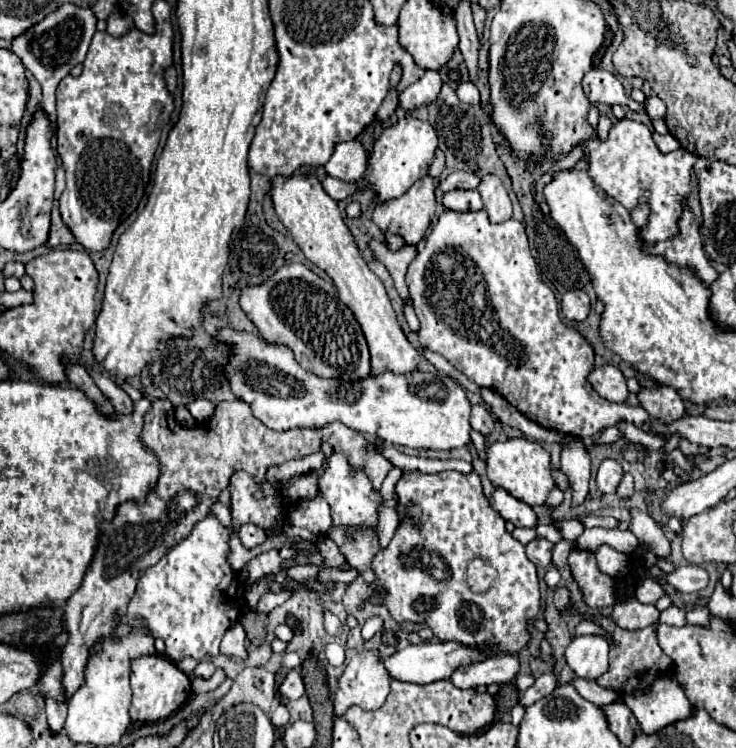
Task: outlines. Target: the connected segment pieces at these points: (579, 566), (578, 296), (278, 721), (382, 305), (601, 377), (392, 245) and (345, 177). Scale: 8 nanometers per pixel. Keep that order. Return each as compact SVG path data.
M574 550L568 558L568 564L572 568L574 578L578 580L578 586L584 594L586 604L592 610L600 610L604 606L614 606L616 604L616 596L612 592L614 586L616 586L616 578L606 576L598 570L594 552Z
M568 290L562 296L562 314L568 320L584 320L590 312L590 298L582 290Z
M282 702L276 706L276 710L272 712L270 718L272 718L272 724L278 726L278 728L282 728L282 726L286 726L290 722L290 714L288 714L288 710L286 710L286 706Z
M312 174L290 178L276 176L270 180L270 184L274 208L278 208L278 218L288 228L294 242L302 248L306 258L332 278L340 300L354 312L354 318L362 326L372 356L372 374L378 376L388 370L394 374L414 372L418 368L420 354L404 336L384 284L376 274L370 272L364 258L360 256L354 238L342 220L336 200L324 192L322 184Z
M616 366L594 368L588 380L594 386L594 390L610 402L626 402L626 398L630 394L628 386L626 386L626 378Z
M384 232L384 236L386 236L386 246L388 246L388 250L390 250L390 252L402 250L402 248L406 246L406 242L404 242L404 238L402 238L400 234L392 234L392 232Z
M358 140L342 142L336 146L332 158L326 162L324 172L342 182L356 182L364 176L368 156Z

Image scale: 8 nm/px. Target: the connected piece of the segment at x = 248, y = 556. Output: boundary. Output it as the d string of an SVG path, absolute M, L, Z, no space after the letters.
M238 536L230 538L230 566L234 566L234 570L238 572L248 560L252 560L256 556L256 552L250 552L246 548L240 546L240 540Z

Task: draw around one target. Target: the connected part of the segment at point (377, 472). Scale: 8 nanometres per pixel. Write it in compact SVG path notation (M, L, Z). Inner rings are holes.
M240 398L232 402L220 402L214 416L198 428L182 428L174 418L174 406L168 400L156 400L152 410L144 414L142 426L142 444L158 458L160 476L156 486L148 492L142 504L124 502L118 506L112 520L102 520L98 524L98 548L86 570L82 586L68 598L64 606L68 642L62 654L64 678L62 686L70 698L84 682L84 666L92 654L92 644L110 634L114 620L126 612L130 598L134 596L138 578L154 566L172 546L190 536L192 528L206 516L210 516L214 502L220 492L230 486L230 476L238 470L248 472L258 484L266 482L266 470L270 466L284 464L286 460L304 458L308 454L320 452L320 446L326 442L334 452L346 454L354 470L362 466L370 478L374 490L380 490L382 480L392 470L392 462L382 456L382 452L364 438L364 434L344 426L342 422L328 424L318 430L286 430L276 432L268 430ZM192 492L196 502L194 506L180 508L182 494Z

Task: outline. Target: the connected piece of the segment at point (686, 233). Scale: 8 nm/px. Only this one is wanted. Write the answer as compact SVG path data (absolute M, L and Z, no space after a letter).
M684 206L684 212L680 216L678 222L678 236L666 240L666 242L658 242L654 246L646 246L648 254L658 254L664 256L668 262L678 264L678 266L694 266L696 274L704 280L704 284L712 284L718 280L718 272L710 266L706 254L702 254L702 240L698 234L698 224L694 220L694 214L690 210L690 206Z

